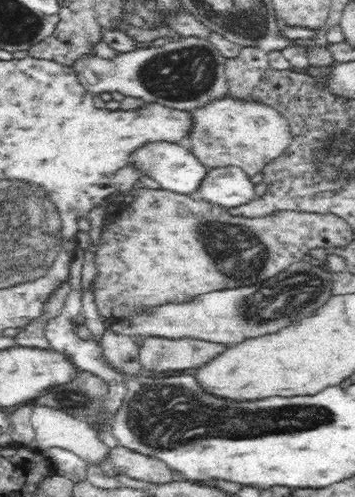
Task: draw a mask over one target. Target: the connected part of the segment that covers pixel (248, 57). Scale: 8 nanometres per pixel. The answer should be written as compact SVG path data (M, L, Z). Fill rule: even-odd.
M253 46L242 47L239 57L226 59L228 95L249 100L262 73L269 67L266 51Z

